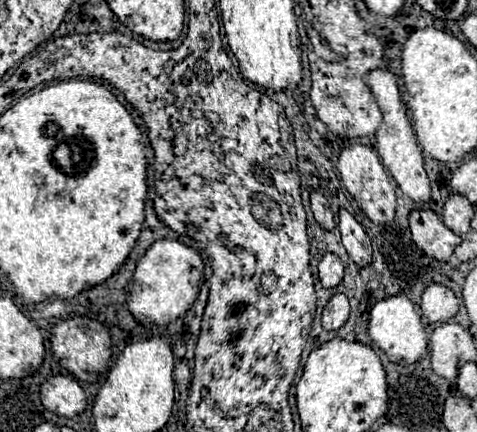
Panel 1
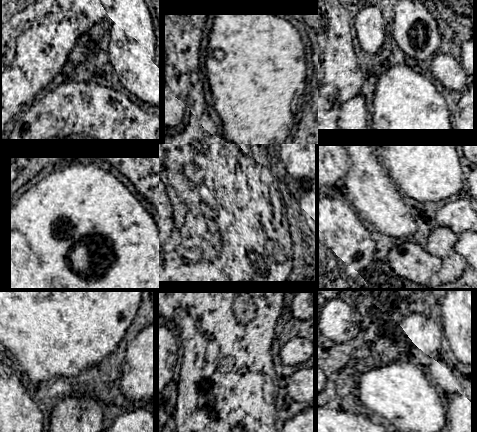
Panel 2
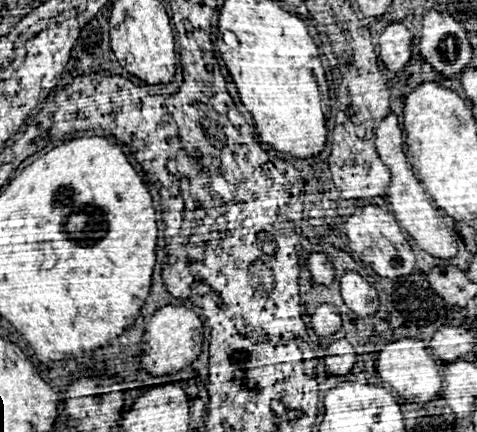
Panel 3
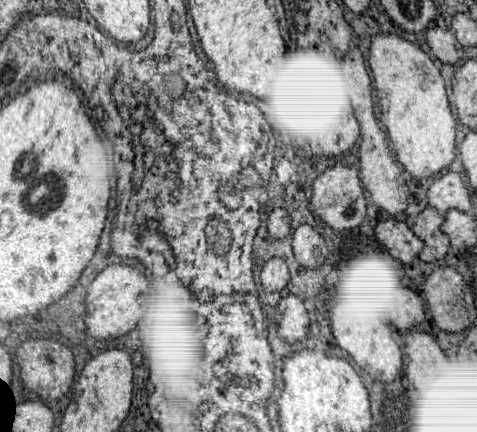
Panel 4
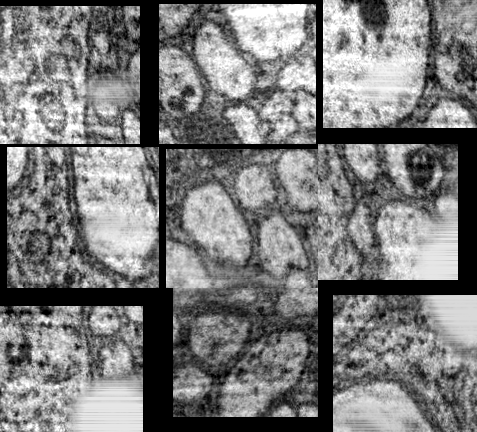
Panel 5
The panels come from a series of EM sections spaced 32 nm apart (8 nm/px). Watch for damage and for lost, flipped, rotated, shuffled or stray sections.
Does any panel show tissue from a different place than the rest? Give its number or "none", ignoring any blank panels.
none

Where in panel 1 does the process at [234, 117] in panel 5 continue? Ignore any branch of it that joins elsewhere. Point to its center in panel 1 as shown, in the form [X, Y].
[428, 232]

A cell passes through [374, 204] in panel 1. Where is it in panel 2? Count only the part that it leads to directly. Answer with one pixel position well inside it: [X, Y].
[336, 234]

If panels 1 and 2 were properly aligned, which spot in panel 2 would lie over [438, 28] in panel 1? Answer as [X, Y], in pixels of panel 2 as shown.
[408, 66]

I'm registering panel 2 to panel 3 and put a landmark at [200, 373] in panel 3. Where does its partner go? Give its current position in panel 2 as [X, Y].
[169, 401]

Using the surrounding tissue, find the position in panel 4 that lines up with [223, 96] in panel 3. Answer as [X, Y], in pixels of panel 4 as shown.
[186, 50]

